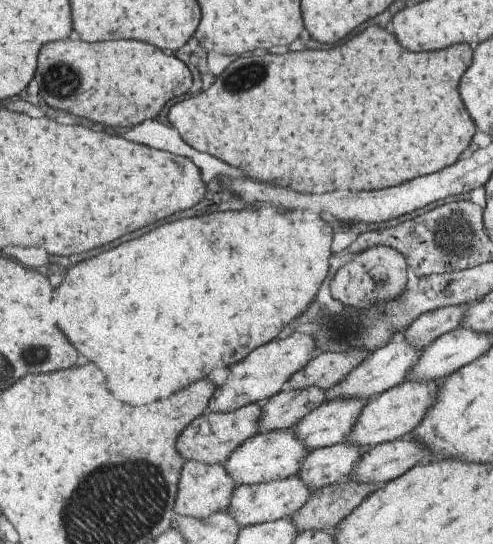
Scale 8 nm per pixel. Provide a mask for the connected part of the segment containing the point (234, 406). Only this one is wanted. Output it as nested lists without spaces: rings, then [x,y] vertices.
[[[294,332],[287,338],[272,340],[266,345],[259,346],[242,362],[229,367],[226,382],[220,384],[210,400],[207,411],[228,412],[242,409],[252,403],[262,404],[275,394],[284,390],[288,380],[302,370],[307,362],[316,356],[316,342],[308,334]]]

